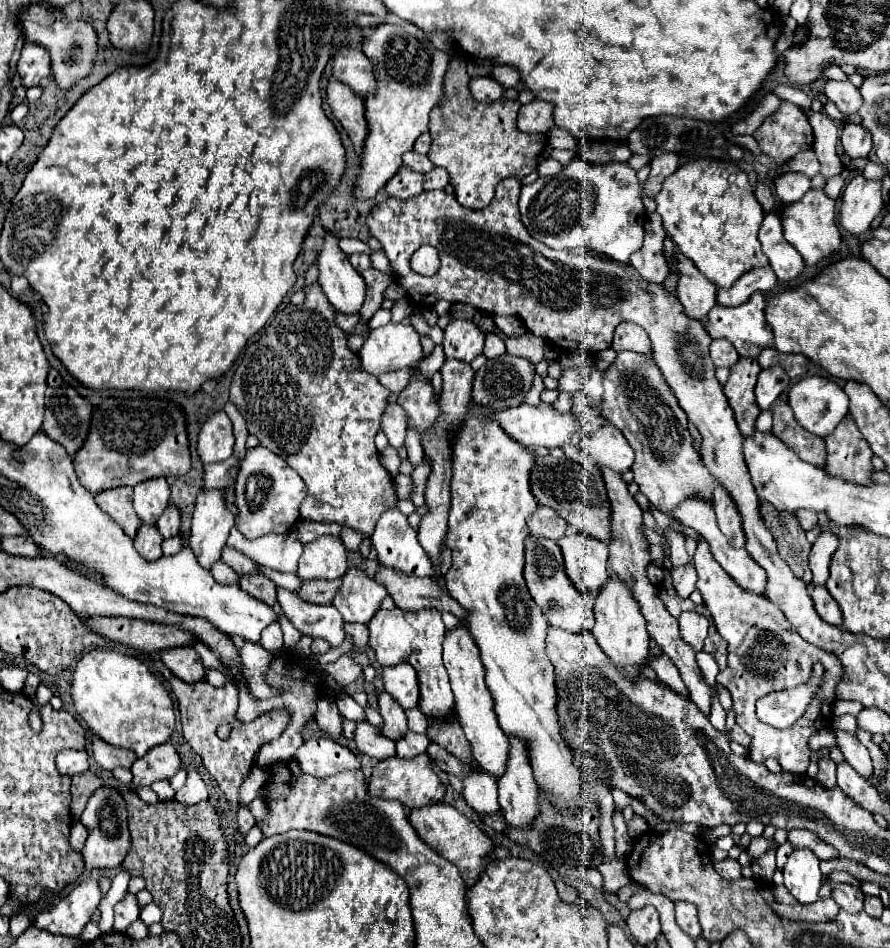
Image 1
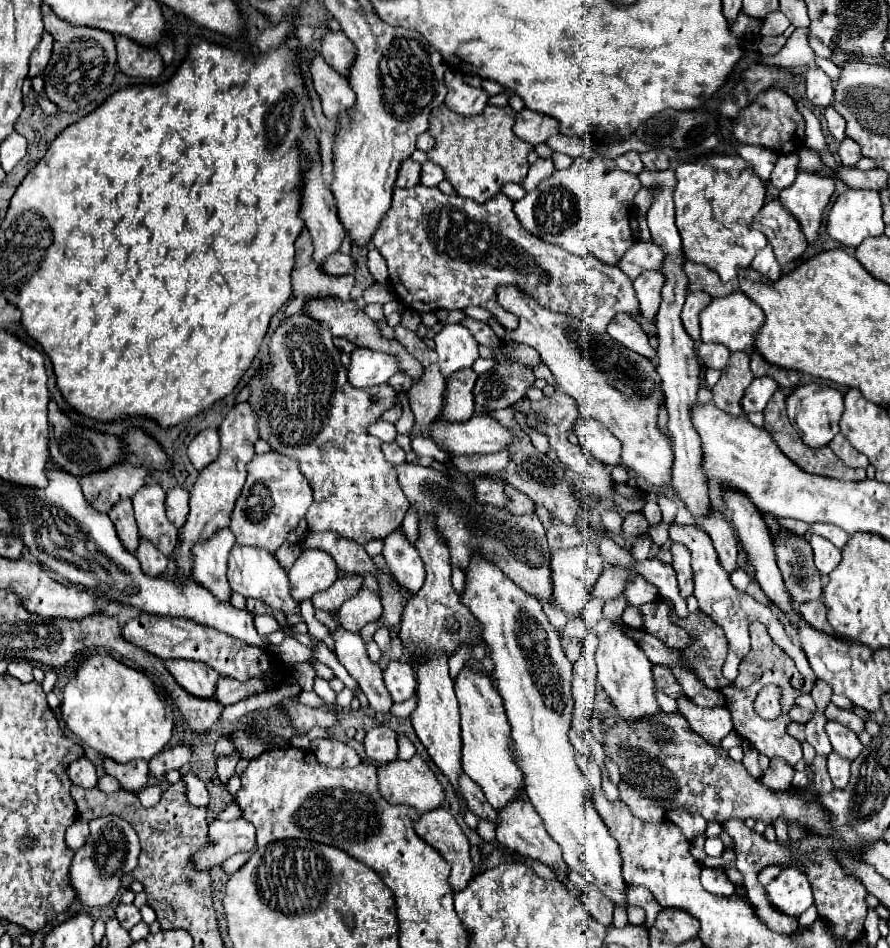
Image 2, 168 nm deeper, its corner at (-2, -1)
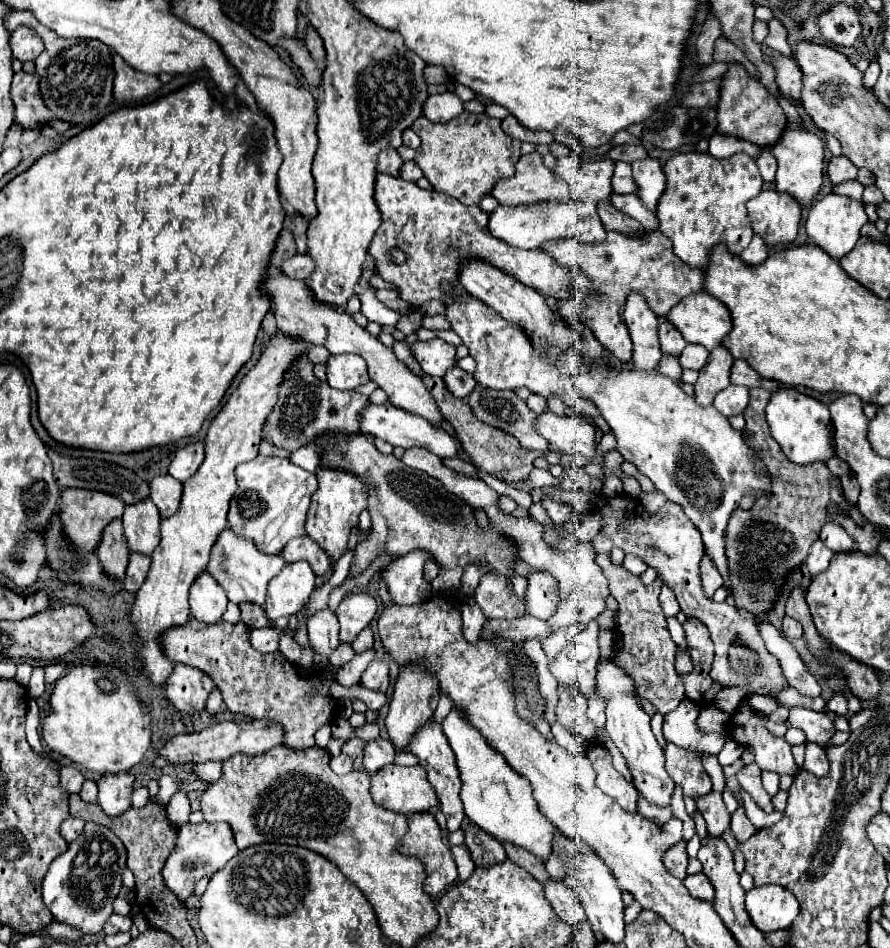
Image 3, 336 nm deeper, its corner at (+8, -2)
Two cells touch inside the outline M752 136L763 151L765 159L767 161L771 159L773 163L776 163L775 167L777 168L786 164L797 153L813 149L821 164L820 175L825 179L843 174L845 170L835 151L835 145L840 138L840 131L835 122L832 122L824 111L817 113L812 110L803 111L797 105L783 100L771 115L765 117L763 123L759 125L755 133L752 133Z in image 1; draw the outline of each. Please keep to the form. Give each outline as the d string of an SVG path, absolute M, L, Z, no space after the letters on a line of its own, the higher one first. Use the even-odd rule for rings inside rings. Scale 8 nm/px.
M783 100L779 107L765 117L763 123L759 125L755 133L752 133L758 146L763 151L765 159L776 163L775 167L786 164L794 155L812 149L813 146L813 130L809 123L807 114L800 107Z
M805 110L813 130L813 146L818 161L821 164L820 175L825 179L843 174L844 168L841 159L835 151L836 143L840 138L840 131L835 122L826 113Z

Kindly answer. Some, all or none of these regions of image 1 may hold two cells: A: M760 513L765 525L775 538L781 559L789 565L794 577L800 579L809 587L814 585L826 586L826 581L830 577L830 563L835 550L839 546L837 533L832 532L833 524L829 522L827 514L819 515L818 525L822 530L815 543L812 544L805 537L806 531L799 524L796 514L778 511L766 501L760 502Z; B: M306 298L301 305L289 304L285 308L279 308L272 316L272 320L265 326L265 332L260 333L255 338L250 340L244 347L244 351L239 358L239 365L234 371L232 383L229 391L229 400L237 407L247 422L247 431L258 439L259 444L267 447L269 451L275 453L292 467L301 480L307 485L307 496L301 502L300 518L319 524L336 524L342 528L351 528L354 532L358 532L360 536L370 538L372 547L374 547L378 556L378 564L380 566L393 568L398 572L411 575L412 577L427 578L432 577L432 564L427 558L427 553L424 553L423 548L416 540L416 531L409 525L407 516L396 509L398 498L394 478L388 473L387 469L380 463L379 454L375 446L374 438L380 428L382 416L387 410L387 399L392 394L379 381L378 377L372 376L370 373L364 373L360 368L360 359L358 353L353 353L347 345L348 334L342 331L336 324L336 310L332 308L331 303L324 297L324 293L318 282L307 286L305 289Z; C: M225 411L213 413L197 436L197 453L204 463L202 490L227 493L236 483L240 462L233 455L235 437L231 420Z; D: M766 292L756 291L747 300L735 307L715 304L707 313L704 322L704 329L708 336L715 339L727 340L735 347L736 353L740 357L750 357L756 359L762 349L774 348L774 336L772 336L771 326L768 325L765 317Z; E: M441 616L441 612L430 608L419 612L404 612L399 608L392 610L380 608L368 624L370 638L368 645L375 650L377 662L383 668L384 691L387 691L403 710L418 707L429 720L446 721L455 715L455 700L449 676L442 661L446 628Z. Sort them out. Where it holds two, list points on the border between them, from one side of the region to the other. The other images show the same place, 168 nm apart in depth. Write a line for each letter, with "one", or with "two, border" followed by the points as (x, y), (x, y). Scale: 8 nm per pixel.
A: two, border (812, 544), (807, 558), (808, 567), (811, 571), (811, 585)
B: two, border (395, 508), (388, 508), (381, 515), (374, 526), (370, 538)
C: two, border (232, 456), (217, 462), (204, 464)
D: one
E: two, border (383, 668), (395, 663), (407, 662), (414, 669), (419, 689), (418, 706)

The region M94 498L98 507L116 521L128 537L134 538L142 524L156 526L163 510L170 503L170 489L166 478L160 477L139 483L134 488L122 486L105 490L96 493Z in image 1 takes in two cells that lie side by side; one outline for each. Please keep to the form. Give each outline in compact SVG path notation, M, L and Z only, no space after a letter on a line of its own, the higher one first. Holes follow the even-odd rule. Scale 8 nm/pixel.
M164 477L147 480L134 486L132 504L142 524L156 526L169 503L170 489Z
M122 486L94 495L95 502L104 513L116 521L128 537L134 538L142 522L133 508L134 488Z

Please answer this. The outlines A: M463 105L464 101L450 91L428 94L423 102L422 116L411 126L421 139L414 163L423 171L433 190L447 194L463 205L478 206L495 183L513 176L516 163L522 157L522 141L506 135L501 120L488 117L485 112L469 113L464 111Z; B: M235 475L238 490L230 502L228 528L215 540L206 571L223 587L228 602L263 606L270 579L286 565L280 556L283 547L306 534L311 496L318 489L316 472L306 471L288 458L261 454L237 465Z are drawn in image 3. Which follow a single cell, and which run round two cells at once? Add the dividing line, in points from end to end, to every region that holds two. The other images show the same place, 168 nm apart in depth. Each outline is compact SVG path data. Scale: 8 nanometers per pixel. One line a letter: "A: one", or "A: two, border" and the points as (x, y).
A: two, border (464, 111), (444, 122), (433, 122), (422, 116)
B: two, border (228, 528), (240, 536), (248, 537), (261, 551), (279, 555)

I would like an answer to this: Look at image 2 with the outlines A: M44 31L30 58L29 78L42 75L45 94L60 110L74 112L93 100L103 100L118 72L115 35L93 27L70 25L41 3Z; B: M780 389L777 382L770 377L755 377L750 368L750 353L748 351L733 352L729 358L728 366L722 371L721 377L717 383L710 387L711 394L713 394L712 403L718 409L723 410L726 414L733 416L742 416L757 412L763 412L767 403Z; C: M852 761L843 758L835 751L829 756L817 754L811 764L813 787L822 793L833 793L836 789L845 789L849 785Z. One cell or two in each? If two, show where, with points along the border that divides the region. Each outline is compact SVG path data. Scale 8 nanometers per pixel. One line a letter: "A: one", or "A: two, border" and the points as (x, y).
A: two, border (44, 31), (50, 35), (53, 42), (50, 58), (42, 74)
B: two, border (755, 377), (744, 390), (740, 400), (740, 405), (744, 412)
C: two, border (827, 756), (825, 758), (826, 768), (830, 780), (836, 788)

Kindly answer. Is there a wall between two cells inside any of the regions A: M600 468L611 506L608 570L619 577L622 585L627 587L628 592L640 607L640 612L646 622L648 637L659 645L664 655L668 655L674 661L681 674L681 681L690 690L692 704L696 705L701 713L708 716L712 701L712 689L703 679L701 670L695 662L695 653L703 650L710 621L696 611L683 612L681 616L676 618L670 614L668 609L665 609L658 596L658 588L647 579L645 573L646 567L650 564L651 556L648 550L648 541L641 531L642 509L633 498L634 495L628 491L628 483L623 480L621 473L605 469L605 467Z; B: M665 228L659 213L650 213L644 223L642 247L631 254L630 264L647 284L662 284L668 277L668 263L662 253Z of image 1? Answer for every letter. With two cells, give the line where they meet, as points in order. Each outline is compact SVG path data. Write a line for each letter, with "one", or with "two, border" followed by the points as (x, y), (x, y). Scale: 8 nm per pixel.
A: two, border (678, 618), (679, 637), (695, 652)
B: one

